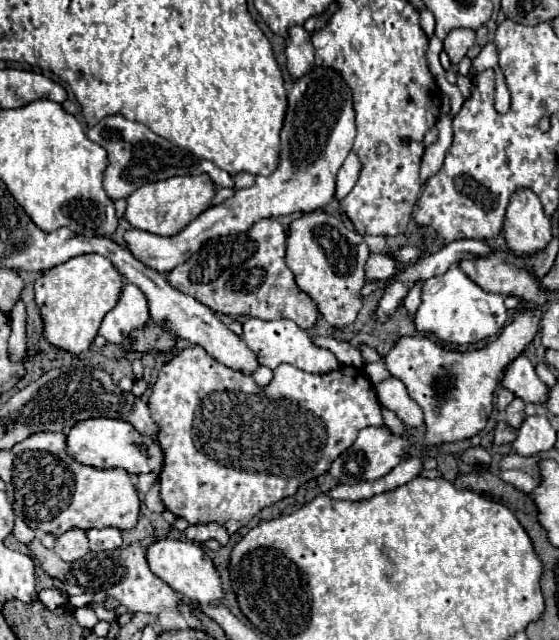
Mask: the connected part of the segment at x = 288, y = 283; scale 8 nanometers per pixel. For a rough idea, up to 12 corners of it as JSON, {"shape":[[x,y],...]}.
{"shape":[[262,219],[206,241],[168,283],[218,315],[292,319],[298,289],[286,231]]}

